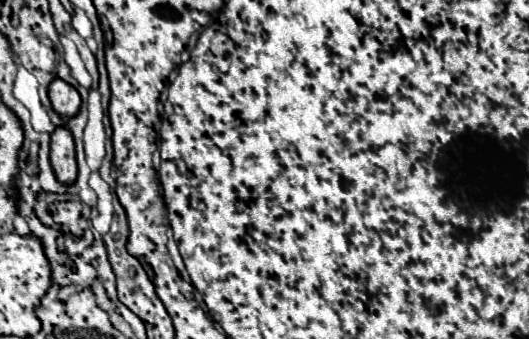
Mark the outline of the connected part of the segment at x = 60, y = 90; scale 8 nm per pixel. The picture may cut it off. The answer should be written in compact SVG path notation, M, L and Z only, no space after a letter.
M54 79L50 83L50 89L48 89L48 95L50 95L50 101L52 101L52 107L54 111L58 111L60 115L64 117L72 117L78 113L80 109L80 93L70 85L66 83L64 79Z

